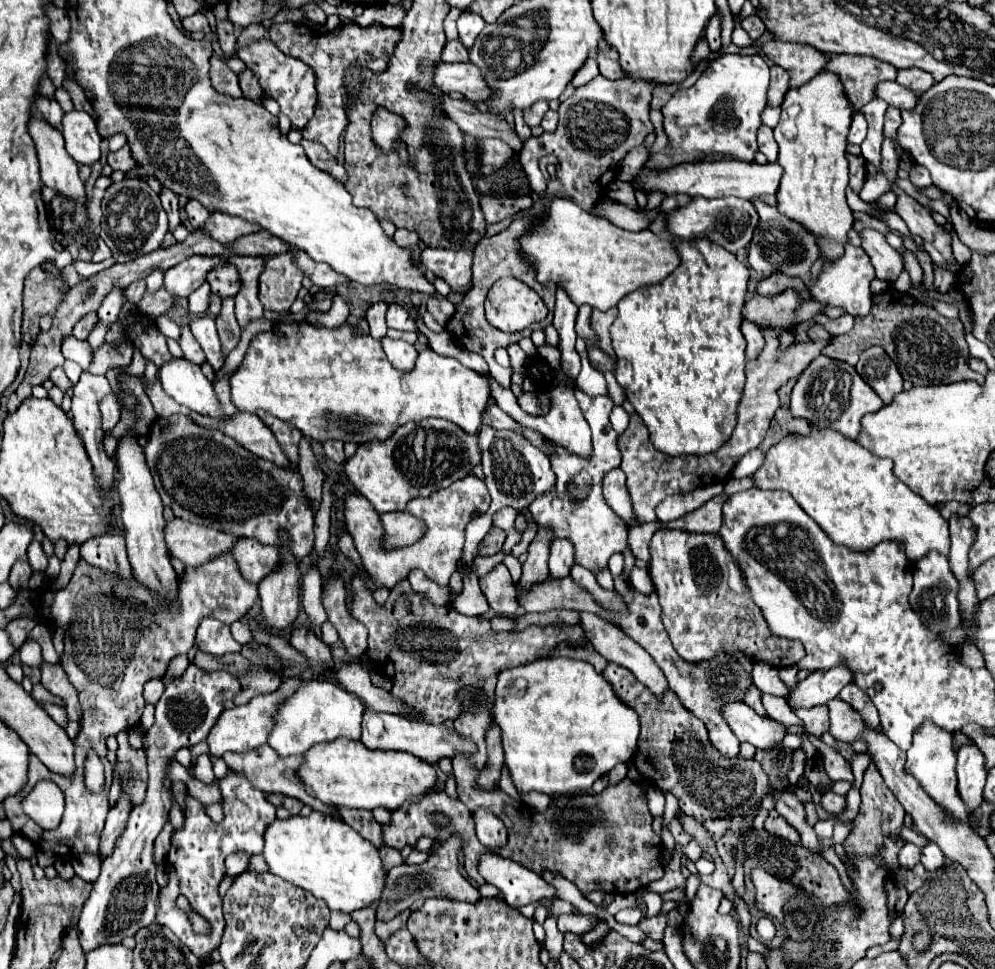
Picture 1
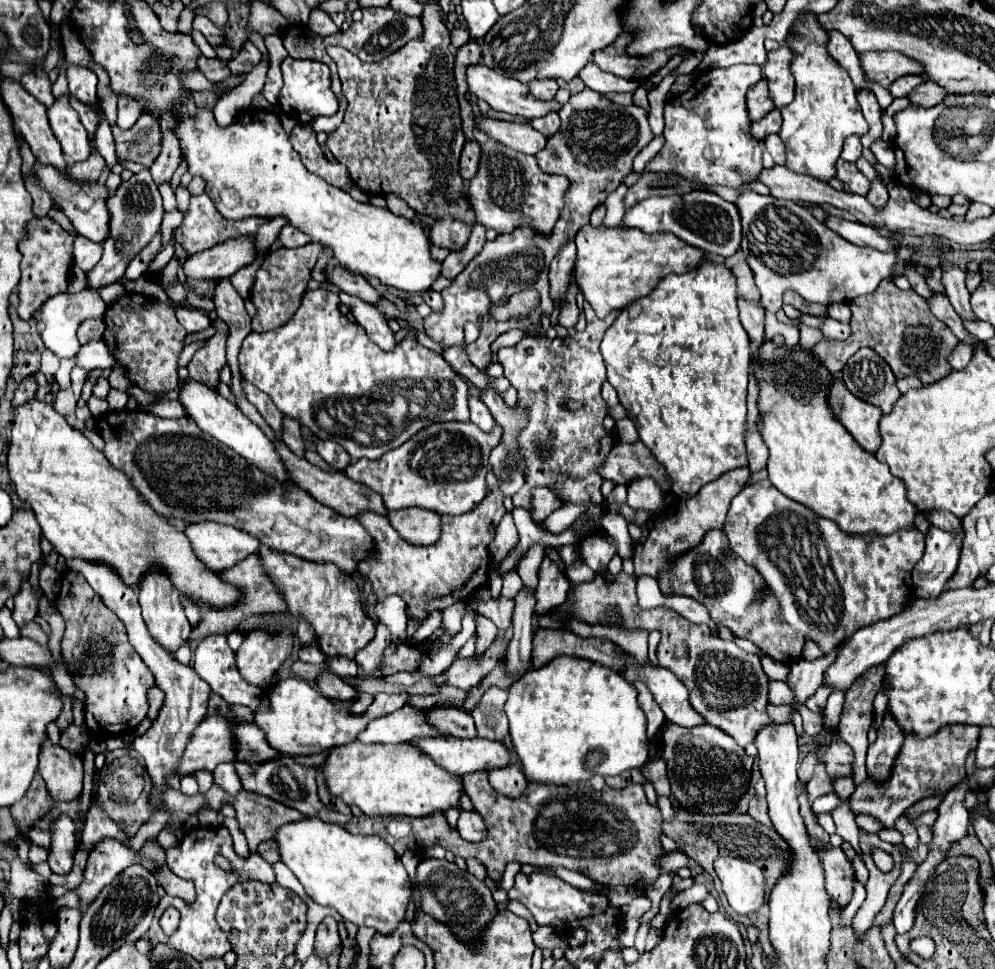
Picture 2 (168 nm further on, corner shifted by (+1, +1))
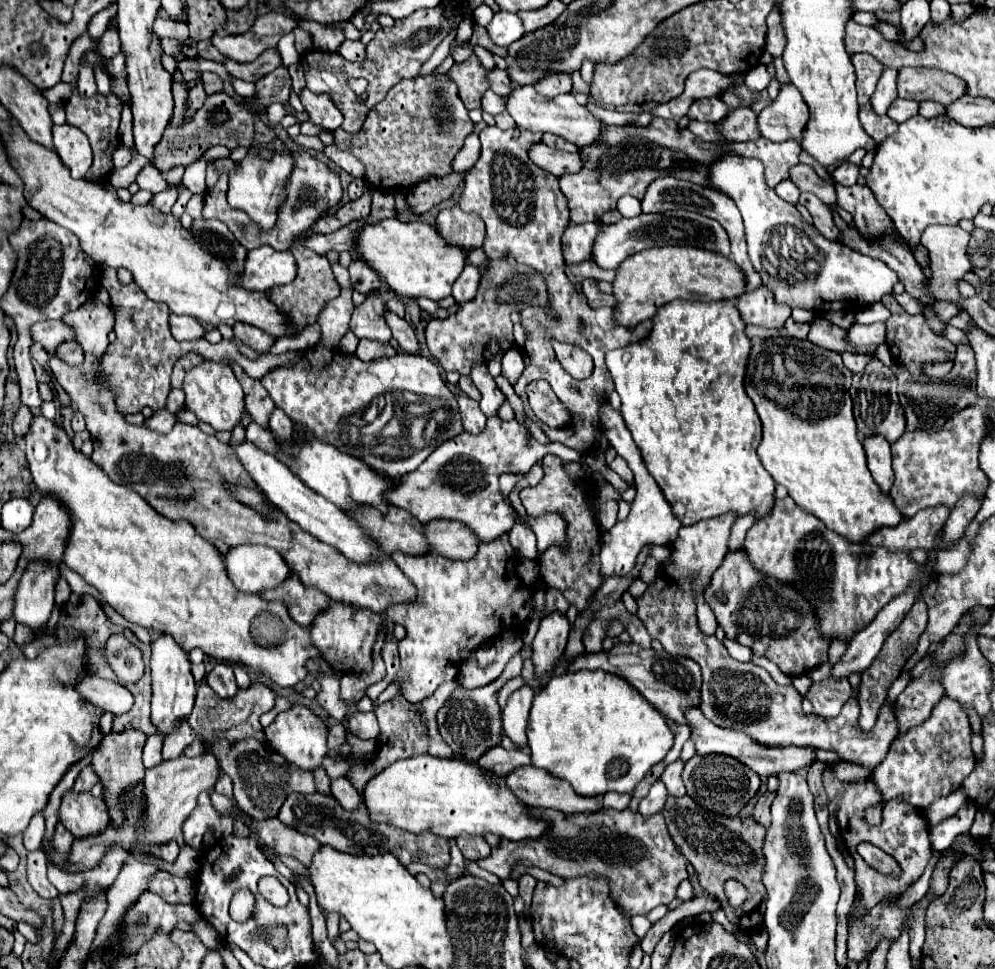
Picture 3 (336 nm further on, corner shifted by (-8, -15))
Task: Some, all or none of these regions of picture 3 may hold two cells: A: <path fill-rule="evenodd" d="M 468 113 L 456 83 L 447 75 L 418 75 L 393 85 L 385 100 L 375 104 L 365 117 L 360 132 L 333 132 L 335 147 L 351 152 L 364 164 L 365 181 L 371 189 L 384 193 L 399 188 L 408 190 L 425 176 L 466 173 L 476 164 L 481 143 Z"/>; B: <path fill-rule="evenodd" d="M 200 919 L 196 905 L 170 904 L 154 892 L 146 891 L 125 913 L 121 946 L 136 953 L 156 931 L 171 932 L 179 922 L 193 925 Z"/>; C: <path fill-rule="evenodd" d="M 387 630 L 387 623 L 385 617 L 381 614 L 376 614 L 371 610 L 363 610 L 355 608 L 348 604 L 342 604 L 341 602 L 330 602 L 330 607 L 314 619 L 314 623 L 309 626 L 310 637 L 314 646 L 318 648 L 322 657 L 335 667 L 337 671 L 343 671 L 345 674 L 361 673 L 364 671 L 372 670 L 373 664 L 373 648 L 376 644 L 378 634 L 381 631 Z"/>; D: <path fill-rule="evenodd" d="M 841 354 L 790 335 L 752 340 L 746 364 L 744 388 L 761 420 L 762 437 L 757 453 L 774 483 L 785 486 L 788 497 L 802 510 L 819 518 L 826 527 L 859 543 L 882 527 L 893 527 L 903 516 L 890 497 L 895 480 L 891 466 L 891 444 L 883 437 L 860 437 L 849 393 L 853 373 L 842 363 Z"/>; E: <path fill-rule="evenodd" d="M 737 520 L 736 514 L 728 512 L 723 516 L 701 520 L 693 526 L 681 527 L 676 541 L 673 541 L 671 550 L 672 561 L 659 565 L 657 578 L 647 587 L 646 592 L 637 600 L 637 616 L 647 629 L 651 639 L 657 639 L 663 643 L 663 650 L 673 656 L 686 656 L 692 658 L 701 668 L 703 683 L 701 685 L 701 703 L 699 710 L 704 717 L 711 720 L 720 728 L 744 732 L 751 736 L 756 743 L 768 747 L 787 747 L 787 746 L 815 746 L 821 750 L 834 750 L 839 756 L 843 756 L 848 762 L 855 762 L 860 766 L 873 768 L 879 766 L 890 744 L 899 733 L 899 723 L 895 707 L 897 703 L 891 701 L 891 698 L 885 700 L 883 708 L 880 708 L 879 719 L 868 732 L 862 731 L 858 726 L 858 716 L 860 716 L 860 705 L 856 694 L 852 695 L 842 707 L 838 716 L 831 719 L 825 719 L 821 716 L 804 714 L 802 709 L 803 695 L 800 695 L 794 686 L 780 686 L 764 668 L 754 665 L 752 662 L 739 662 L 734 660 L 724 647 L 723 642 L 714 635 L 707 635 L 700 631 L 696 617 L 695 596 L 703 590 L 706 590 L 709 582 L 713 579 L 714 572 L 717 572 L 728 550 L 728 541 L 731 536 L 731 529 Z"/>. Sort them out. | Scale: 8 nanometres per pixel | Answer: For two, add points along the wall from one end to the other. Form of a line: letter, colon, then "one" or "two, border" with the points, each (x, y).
A: two, border (473, 131), (465, 138), (460, 151), (451, 161), (451, 171)
B: one
C: one
D: two, border (863, 439), (862, 447), (867, 470), (876, 485), (889, 496)
E: one

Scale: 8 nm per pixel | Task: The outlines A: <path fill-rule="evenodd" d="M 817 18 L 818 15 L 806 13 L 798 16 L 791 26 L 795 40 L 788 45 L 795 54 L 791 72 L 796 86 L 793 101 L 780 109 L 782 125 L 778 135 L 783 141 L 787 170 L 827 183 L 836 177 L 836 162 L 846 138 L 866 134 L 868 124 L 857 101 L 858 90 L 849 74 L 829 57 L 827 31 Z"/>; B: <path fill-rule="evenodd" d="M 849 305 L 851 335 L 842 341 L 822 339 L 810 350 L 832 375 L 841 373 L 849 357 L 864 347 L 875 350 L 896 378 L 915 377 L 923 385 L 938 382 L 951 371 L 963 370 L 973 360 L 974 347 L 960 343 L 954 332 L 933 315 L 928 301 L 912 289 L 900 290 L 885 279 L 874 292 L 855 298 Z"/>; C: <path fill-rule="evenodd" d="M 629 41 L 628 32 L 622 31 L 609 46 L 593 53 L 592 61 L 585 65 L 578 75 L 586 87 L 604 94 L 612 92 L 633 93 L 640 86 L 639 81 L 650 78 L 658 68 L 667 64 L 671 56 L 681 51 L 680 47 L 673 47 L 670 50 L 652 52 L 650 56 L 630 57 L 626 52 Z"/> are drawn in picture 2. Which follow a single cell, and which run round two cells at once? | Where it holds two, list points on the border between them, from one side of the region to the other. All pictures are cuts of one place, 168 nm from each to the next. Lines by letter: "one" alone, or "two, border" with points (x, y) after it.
A: one
B: two, border (960, 343), (948, 358), (952, 370)
C: two, border (591, 61), (604, 71), (627, 79), (635, 79), (638, 82)

